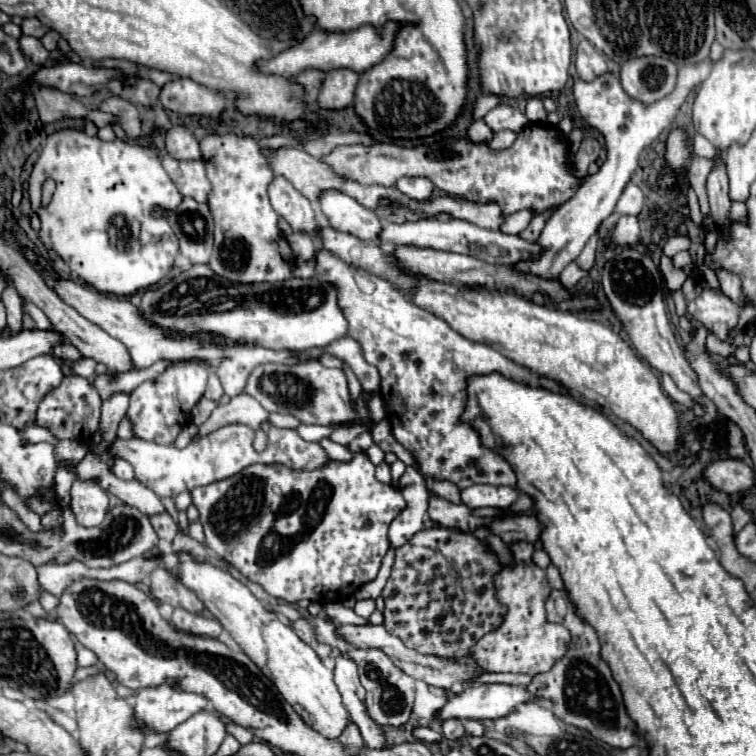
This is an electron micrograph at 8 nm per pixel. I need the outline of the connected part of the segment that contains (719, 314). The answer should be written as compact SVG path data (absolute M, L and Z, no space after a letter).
M709 288L701 292L699 298L687 304L687 312L693 320L701 322L707 330L715 332L721 340L727 338L727 332L737 324L741 306L733 304L727 296L717 296Z

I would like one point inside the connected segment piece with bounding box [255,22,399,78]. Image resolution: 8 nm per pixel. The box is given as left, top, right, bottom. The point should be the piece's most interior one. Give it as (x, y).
(358, 50)

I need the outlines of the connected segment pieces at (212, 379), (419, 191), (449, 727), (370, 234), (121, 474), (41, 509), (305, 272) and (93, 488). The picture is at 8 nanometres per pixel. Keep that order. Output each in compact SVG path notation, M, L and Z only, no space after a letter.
M209 374L209 384L207 384L207 390L205 390L205 398L209 400L219 400L223 396L223 388L221 388L221 382L215 374Z
M399 178L395 184L397 190L401 190L403 194L407 194L413 200L429 200L433 194L433 184L427 178Z
M457 718L441 720L441 730L443 730L443 736L447 740L459 740L465 734L465 728L463 728L461 720L457 720Z
M335 190L323 192L321 194L321 210L335 230L349 232L349 234L353 234L361 240L371 240L371 242L377 242L377 234L381 234L381 222L377 218L377 214L373 210L361 206L357 200L353 200L347 194L341 194L341 192L335 192Z
M117 458L113 462L113 474L121 480L133 480L135 474L133 474L133 466L129 466L129 462L125 462L123 458Z
M55 484L51 486L45 486L41 490L37 490L35 496L29 496L25 498L25 504L39 516L45 516L49 510L53 510L55 506L59 506L59 500L57 500L57 492L55 492Z
M311 258L311 260L305 260L305 262L299 262L299 264L295 266L293 274L295 274L297 278L311 278L311 276L315 274L315 266L317 266L315 258Z
M75 480L71 486L71 510L81 526L99 526L109 510L109 496L97 480Z

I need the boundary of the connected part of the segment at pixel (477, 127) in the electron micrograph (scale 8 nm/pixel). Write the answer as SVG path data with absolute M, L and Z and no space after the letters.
M475 120L469 128L469 136L473 142L491 142L493 140L493 130L489 130L489 126L485 126L483 120Z

